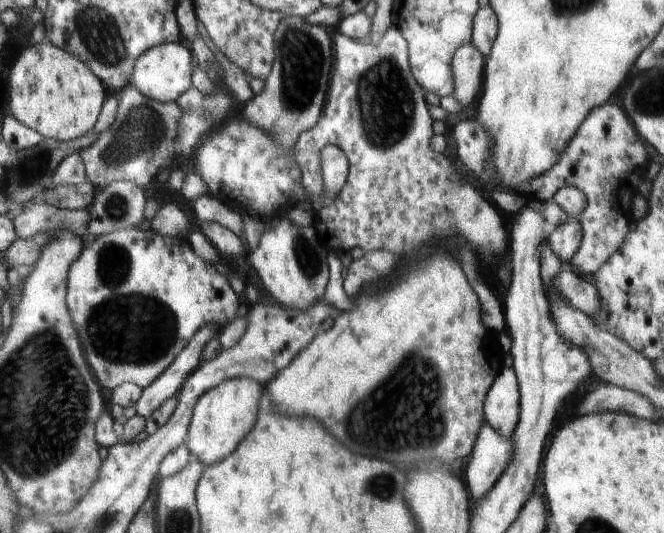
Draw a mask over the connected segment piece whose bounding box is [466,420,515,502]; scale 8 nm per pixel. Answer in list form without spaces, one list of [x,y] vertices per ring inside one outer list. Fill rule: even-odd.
[[[484,420],[470,462],[466,463],[466,482],[474,501],[486,498],[514,458],[514,438],[499,435]]]

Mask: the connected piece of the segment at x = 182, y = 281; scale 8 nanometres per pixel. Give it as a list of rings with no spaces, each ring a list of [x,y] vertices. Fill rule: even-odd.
[[[149,226],[98,236],[97,242],[90,248],[86,248],[83,256],[71,268],[67,303],[71,308],[75,323],[79,327],[80,336],[84,338],[84,348],[88,350],[88,360],[92,362],[92,368],[96,370],[97,377],[104,383],[106,391],[110,393],[124,383],[136,383],[143,389],[150,388],[159,380],[164,369],[174,362],[176,356],[180,354],[180,351],[200,327],[214,324],[224,328],[232,319],[238,317],[236,314],[238,312],[238,296],[230,290],[228,280],[216,272],[212,263],[205,263],[196,256],[189,243],[189,237],[165,237]]]

